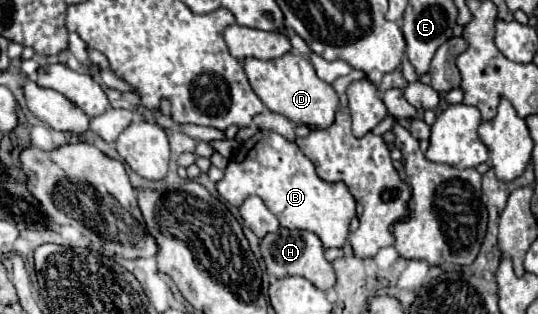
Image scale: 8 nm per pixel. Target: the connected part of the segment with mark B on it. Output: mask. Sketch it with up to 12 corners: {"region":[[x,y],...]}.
{"region":[[257,131],[219,195],[257,195],[281,227],[343,247],[355,217],[345,183],[321,181],[299,147]]}

